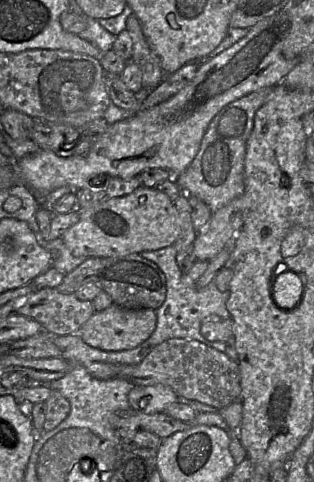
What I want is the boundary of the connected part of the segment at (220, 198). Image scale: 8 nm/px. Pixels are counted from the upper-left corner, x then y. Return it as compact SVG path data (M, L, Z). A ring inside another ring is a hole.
M273 87L253 91L222 108L210 122L199 151L190 165L176 177L182 192L204 201L216 211L244 193L246 142L254 126L256 111L269 99Z

